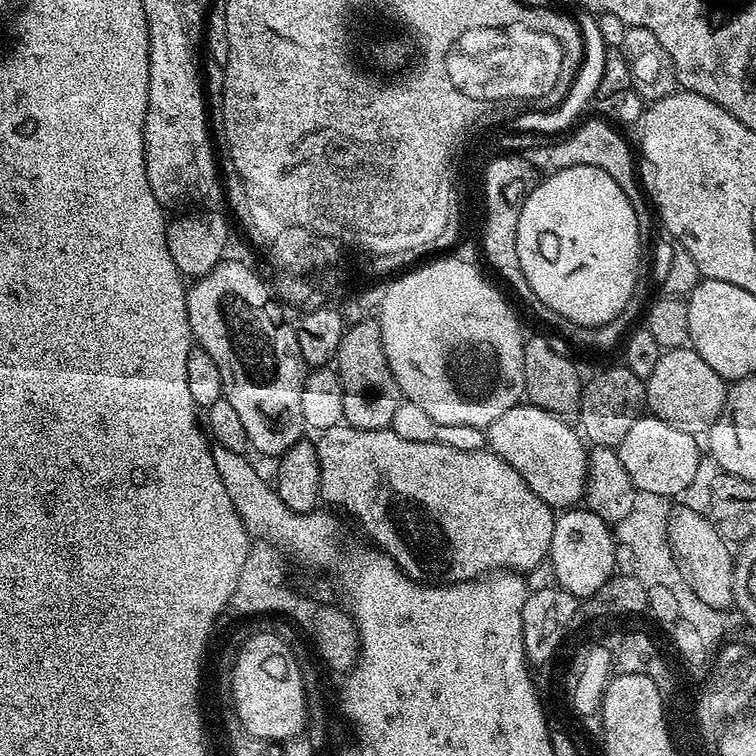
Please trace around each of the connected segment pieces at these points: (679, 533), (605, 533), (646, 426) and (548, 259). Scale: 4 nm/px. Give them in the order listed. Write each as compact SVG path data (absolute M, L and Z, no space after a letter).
M680 508L672 517L667 517L668 542L672 548L673 561L686 586L694 590L707 606L717 610L731 609L734 552L722 534L718 534L711 519L703 511L700 512L692 508Z
M573 506L561 511L556 516L554 538L548 551L555 583L577 598L592 596L616 572L616 545L613 529L587 507Z
M645 414L638 418L638 422L634 422L634 426L630 426L630 430L626 433L626 438L622 438L622 442L618 445L620 453L620 461L622 466L626 466L626 474L630 474L630 482L635 486L637 493L648 496L676 496L679 492L684 492L696 480L696 475L700 472L700 448L702 452L702 444L700 444L695 435L686 430L682 430L678 426L670 426L670 422L666 422L662 418Z
M570 166L570 170L553 172L541 180L526 199L518 219L518 255L526 281L538 299L570 322L588 327L608 323L622 313L641 275L642 247L634 207L613 178L594 166Z

